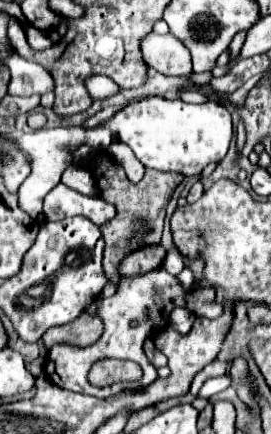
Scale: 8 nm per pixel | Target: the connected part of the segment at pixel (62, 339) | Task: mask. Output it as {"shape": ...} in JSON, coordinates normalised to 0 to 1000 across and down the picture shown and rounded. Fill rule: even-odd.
{"shape":[[[303,721],[273,744],[192,753],[162,767],[155,790],[170,804],[192,804],[199,795],[273,795],[273,800],[325,800],[376,772],[376,740],[369,730],[332,730]]]}

